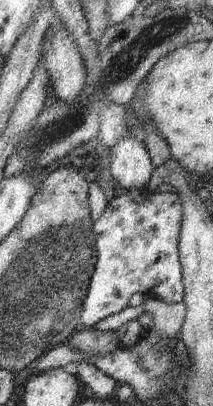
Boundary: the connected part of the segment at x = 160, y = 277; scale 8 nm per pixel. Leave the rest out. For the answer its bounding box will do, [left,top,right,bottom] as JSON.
[81,189,184,328]

